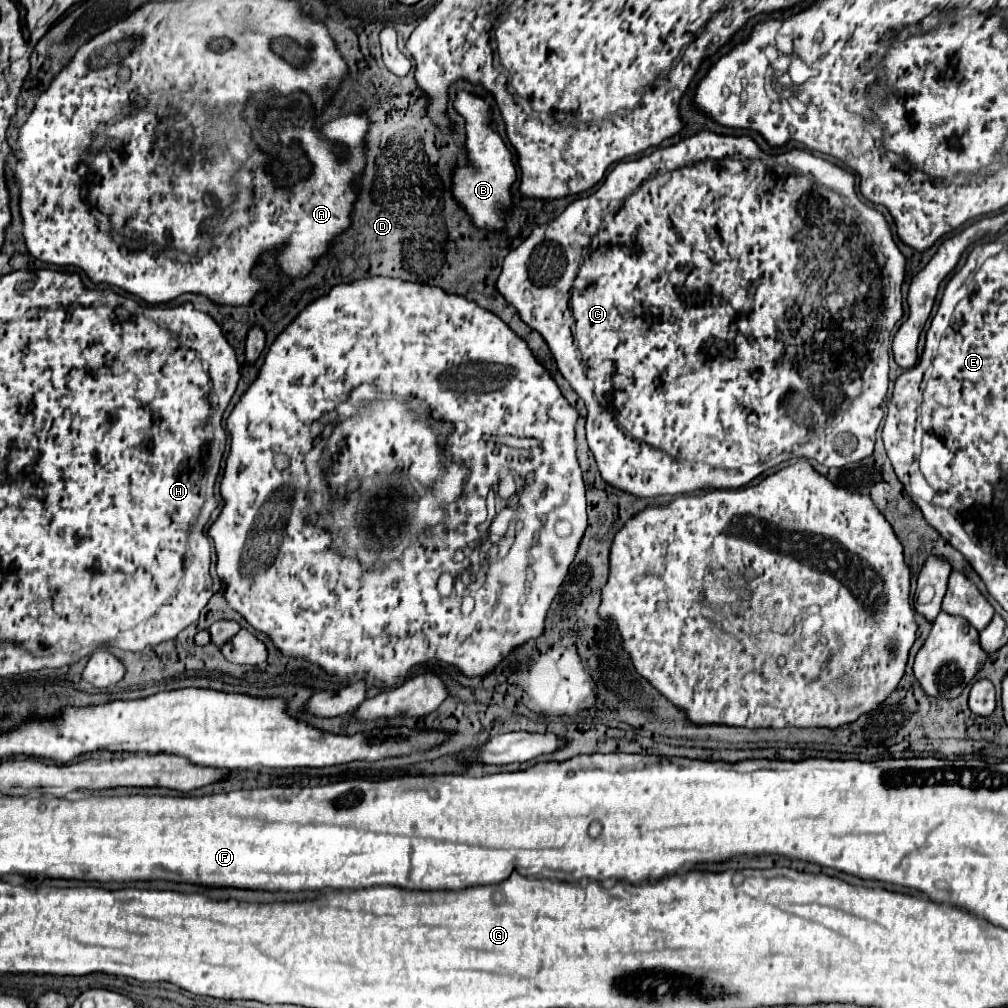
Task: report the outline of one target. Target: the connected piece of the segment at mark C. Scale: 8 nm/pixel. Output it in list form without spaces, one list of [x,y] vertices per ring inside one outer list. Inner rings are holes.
[[[699,132],[673,146],[657,148],[649,156],[645,154],[637,160],[619,162],[607,174],[605,182],[597,192],[571,202],[561,216],[557,216],[549,224],[537,226],[531,232],[531,236],[523,240],[519,248],[511,250],[505,256],[503,272],[497,280],[497,290],[511,306],[515,306],[515,310],[521,314],[521,320],[525,320],[529,328],[537,330],[543,336],[557,362],[559,372],[571,384],[571,388],[583,398],[587,409],[585,429],[588,446],[597,460],[603,480],[615,488],[621,488],[639,498],[651,498],[663,494],[675,496],[701,488],[741,488],[759,474],[763,474],[765,470],[769,470],[773,464],[783,462],[785,454],[789,456],[797,452],[797,458],[817,460],[819,464],[829,468],[831,466],[839,468],[851,462],[859,462],[873,454],[875,432],[883,418],[881,402],[887,394],[887,384],[889,384],[887,374],[889,374],[891,332],[903,316],[901,282],[905,272],[905,258],[899,252],[897,244],[893,242],[889,224],[885,222],[883,214],[877,212],[875,208],[869,208],[857,198],[853,188],[855,182],[853,174],[805,150],[793,150],[777,156],[775,160],[777,162],[773,162],[773,156],[761,152],[759,146],[749,136],[737,138],[737,136],[721,136],[713,132]],[[798,226],[801,226],[801,234],[805,236],[803,240],[794,238],[798,233]],[[869,232],[873,238],[873,246],[877,246],[877,250],[869,246]],[[669,398],[679,400],[679,404],[669,402]],[[669,456],[675,460],[675,464],[669,464]]]

